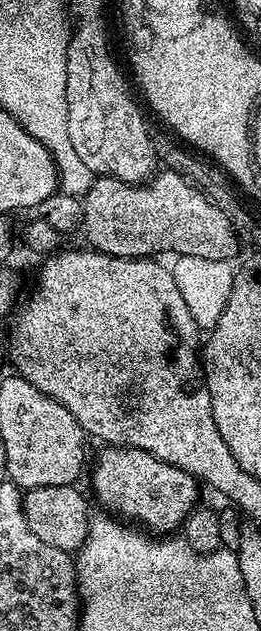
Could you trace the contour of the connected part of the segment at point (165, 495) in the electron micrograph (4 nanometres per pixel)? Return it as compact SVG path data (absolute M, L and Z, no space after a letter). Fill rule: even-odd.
M109 445L102 449L95 458L95 471L91 474L95 498L103 505L100 507L155 536L178 531L198 503L195 501L201 486L195 477L144 450Z

